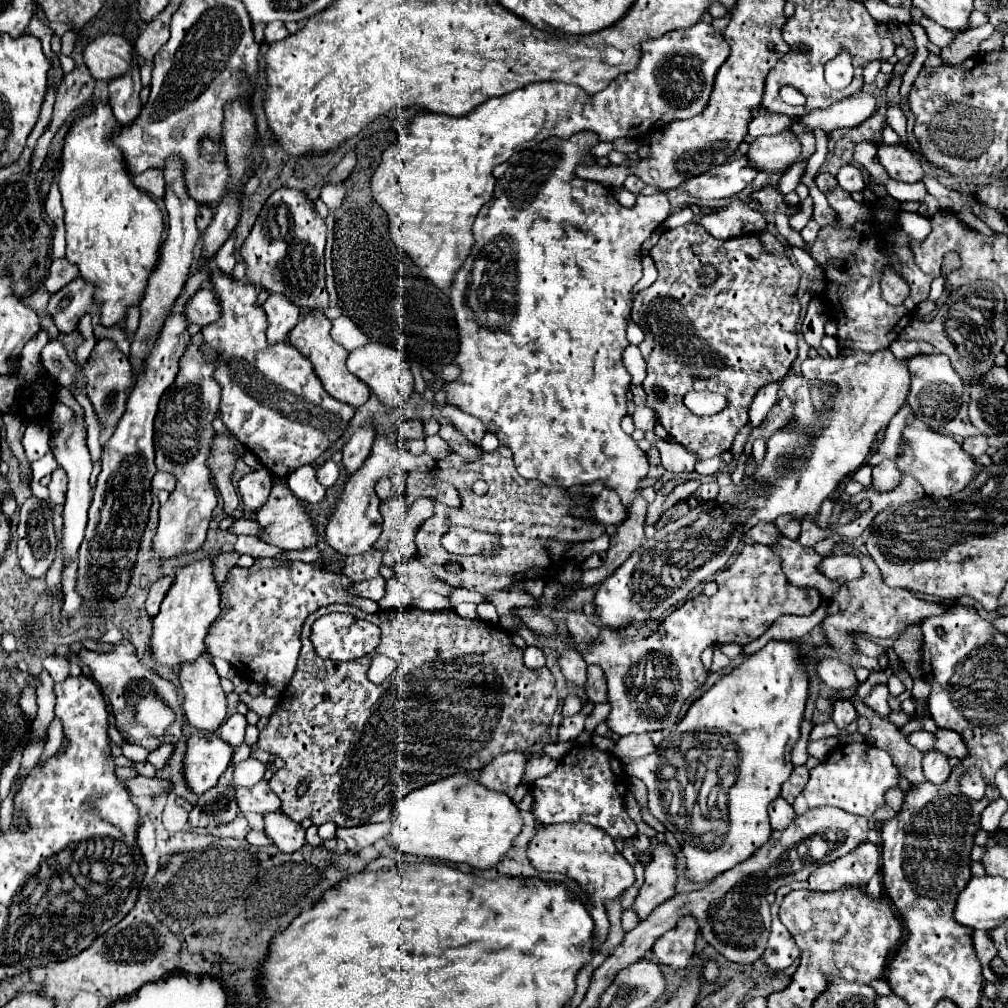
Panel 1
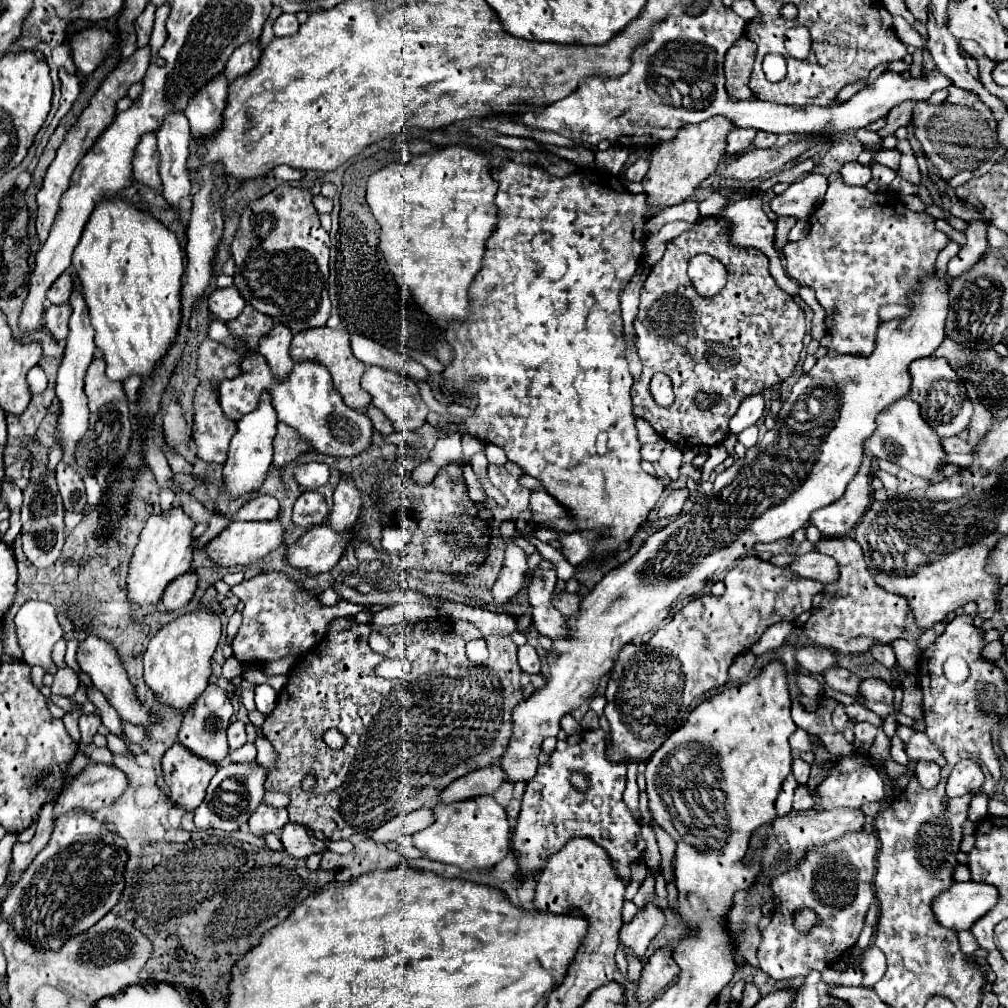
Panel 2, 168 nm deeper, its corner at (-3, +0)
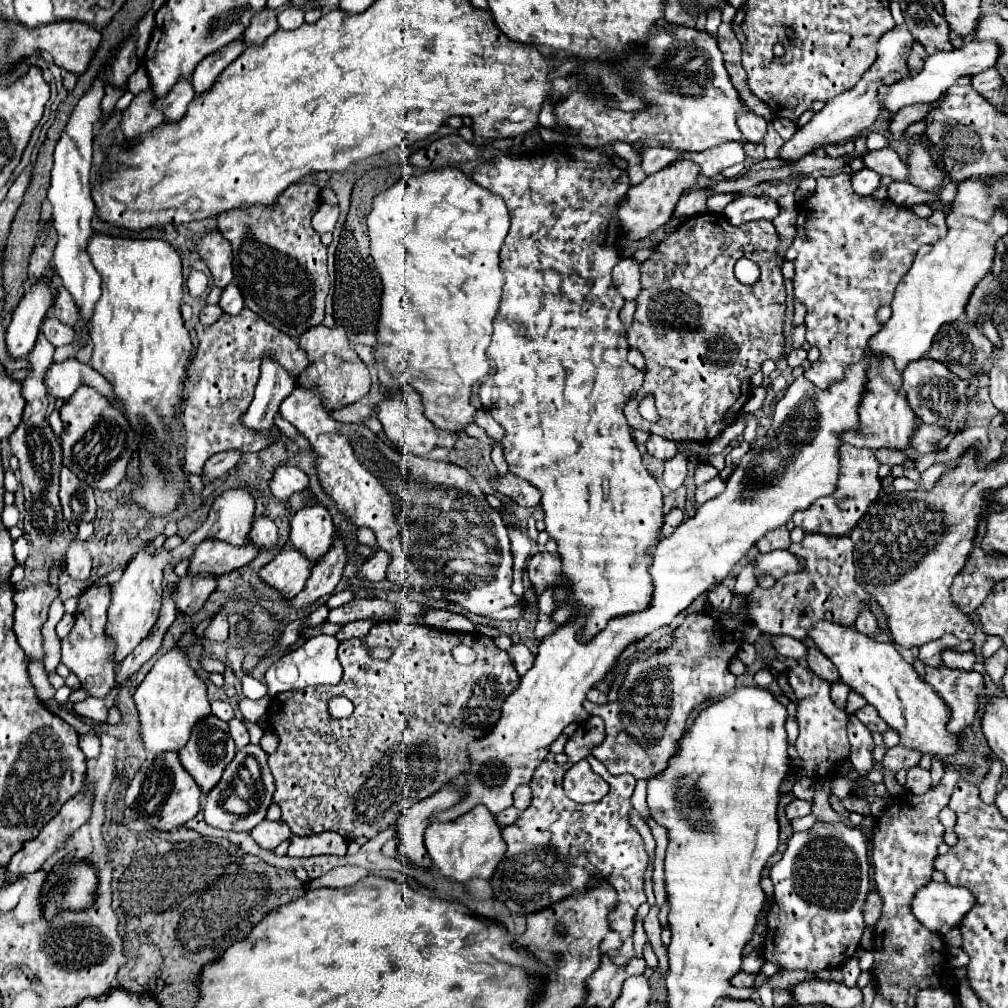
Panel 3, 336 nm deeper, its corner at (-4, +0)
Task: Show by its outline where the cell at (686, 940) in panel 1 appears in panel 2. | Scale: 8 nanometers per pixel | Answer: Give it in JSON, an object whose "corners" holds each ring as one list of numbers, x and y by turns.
{"corners":[[666,947,656,951,642,969,640,983,634,991,636,1003,652,1001,662,989,666,989,678,977,678,973,680,973,680,969,672,961,672,951]]}

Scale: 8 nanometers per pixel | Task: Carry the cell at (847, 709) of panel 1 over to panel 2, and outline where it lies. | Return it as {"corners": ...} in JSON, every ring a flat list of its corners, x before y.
{"corners":[[858,703,848,705,848,707,846,707,846,713,848,713,848,717,850,717,850,721,852,721,852,723,868,721,868,723,872,723,874,727,882,727,882,723,884,723,884,717,880,717,880,715,872,713,870,709,866,709,866,707,858,705]]}

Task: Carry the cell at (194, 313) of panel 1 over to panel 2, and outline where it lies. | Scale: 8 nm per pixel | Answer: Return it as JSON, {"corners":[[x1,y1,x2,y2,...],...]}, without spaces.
{"corners":[[226,287,226,289,216,289,208,297,208,305,210,305,210,311,220,321,232,321,242,313,246,301,240,297,236,287]]}

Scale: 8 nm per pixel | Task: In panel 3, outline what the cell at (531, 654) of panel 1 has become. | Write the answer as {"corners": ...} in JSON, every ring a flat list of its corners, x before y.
{"corners":[[523,643,513,645,507,653,509,653,509,657,511,657,511,661,513,661,513,665,515,665,519,675,525,675,533,667,533,663,535,663,535,655]]}

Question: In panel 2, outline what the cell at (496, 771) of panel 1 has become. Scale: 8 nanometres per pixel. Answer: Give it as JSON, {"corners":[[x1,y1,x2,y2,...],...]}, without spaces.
{"corners":[[498,765,476,769,466,777,456,779,446,789,442,789,440,803,456,803,480,795,492,795,500,789,502,781,504,781,504,771]]}

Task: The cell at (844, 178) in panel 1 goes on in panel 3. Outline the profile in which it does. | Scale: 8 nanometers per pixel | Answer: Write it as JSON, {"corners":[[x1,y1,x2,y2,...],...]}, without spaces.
{"corners":[[867,167,851,175,853,189,855,193,861,193,861,195,871,195,879,187,879,179,881,177,873,169,867,169]]}

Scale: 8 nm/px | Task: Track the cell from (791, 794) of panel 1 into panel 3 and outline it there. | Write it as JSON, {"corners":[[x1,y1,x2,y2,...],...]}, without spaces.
{"corners":[[793,799,789,805,787,805,787,819,795,819,795,817,805,817,811,813,811,801,805,801,805,799]]}

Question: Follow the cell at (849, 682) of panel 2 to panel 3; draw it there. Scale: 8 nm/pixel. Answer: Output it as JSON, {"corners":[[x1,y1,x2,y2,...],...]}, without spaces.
{"corners":[[811,647,811,649,809,649,807,663,809,663,811,671,813,671,815,675,823,677,825,681,829,681,829,683,841,681,837,667,835,667,835,665,831,663,831,659,829,659,829,657,825,657,825,655,823,655,823,653,821,653,817,647]]}

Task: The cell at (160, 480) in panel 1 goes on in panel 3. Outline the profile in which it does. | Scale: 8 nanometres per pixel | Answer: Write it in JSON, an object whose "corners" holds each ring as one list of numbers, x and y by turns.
{"corners":[[237,451,215,453,213,457,209,457,209,461,207,461,207,465,203,467,203,473,201,473,203,487,209,487,213,481,223,477,229,469,233,469,237,465,239,457,241,457,241,453,237,453]]}

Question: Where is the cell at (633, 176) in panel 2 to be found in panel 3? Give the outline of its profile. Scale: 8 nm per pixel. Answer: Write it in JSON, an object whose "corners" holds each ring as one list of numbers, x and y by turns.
{"corners":[[649,149,645,155,641,155,641,169,651,175,667,165,671,165,681,153,671,151,671,149]]}

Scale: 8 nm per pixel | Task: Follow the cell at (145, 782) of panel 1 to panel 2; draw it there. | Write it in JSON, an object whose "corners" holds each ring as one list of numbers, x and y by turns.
{"corners":[[90,761,58,797,54,807,54,821,72,809,96,813,120,797,126,787,128,779,120,769]]}

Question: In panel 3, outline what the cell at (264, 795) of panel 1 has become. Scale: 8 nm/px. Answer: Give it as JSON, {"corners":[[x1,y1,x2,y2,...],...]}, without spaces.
{"corners":[[263,819,259,825,253,827,251,837,263,849,275,849,281,841,291,837,291,831,283,821,267,821,267,819]]}

